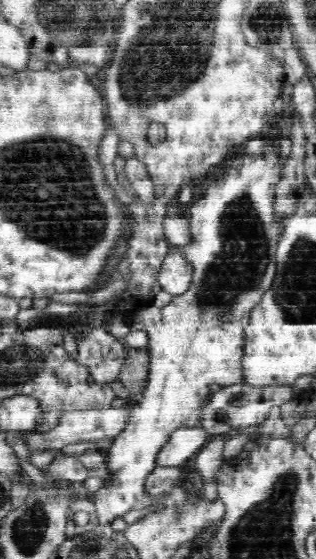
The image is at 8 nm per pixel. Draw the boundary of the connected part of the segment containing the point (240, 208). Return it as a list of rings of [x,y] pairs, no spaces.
[[[269,139],[260,155],[239,152],[237,160],[233,157],[233,162],[227,164],[230,170],[209,185],[202,198],[192,203],[187,216],[190,239],[182,248],[184,256],[194,267],[187,291],[174,295],[171,302],[162,308],[157,309],[153,305],[146,307],[130,325],[131,330],[143,331],[148,336],[145,349],[149,359],[147,382],[137,403],[129,409],[125,427],[115,435],[106,452],[107,462],[103,469],[107,476],[105,486],[91,495],[100,525],[111,525],[115,518],[123,517],[128,511],[143,511],[155,503],[156,497],[146,490],[146,479],[155,470],[159,449],[179,427],[202,427],[202,411],[215,395],[211,385],[225,388],[244,383],[241,372],[245,354],[244,331],[250,325],[254,307],[259,305],[276,278],[276,249],[285,222],[282,214],[276,213],[276,189],[281,179],[281,167],[278,152],[271,149]]]

